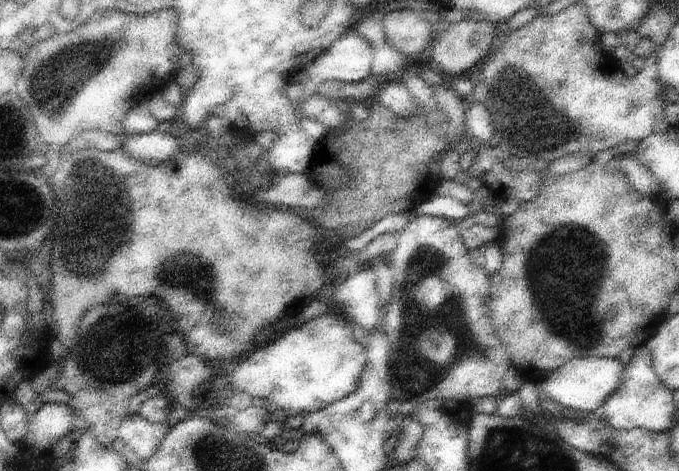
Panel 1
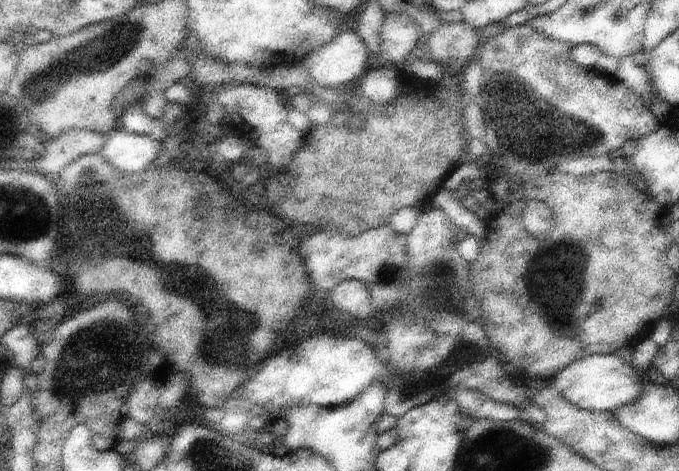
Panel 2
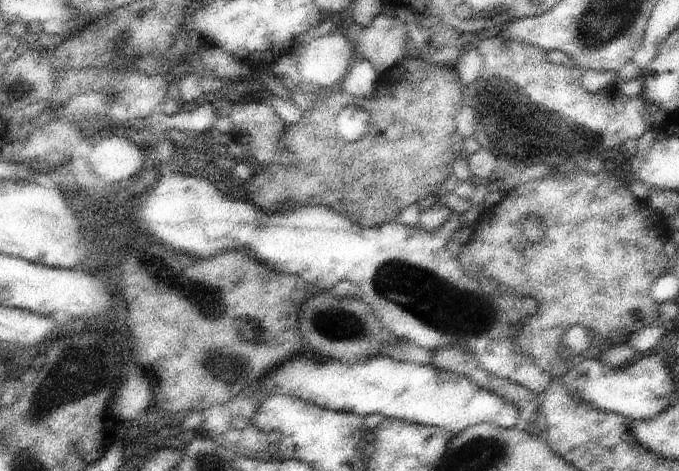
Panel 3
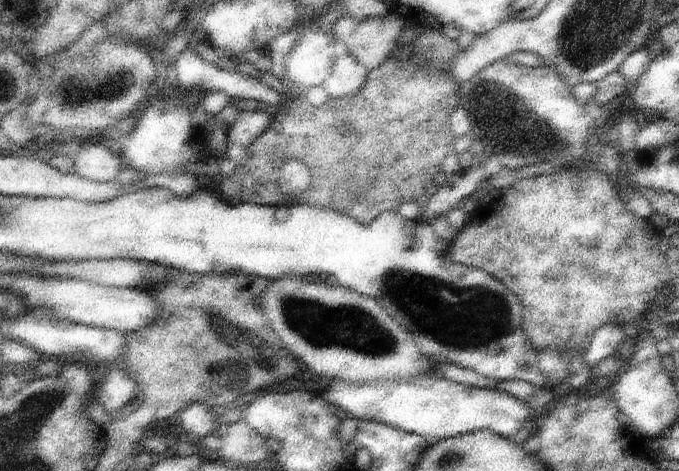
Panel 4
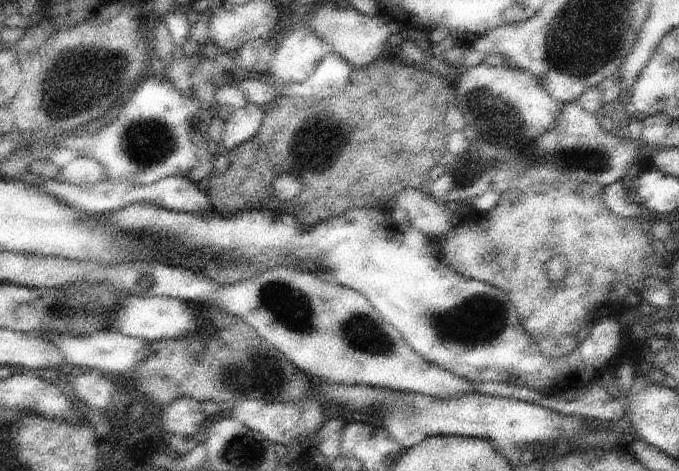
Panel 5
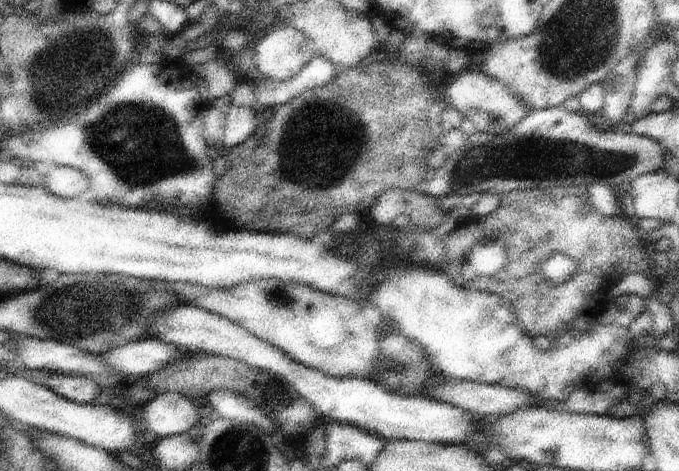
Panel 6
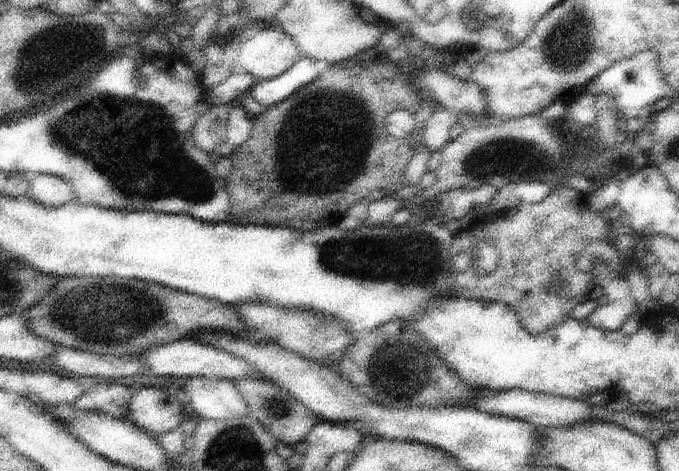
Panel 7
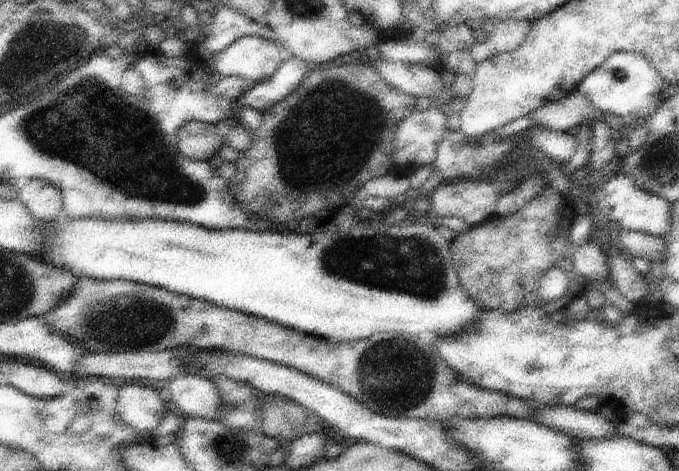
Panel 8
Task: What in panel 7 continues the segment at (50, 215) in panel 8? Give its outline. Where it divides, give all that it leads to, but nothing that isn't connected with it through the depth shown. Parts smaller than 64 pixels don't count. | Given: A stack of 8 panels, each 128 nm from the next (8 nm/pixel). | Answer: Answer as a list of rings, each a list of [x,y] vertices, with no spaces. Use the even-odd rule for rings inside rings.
[[[54,173],[38,174],[36,178],[32,178],[30,194],[49,207],[62,206],[77,198],[74,187]]]

